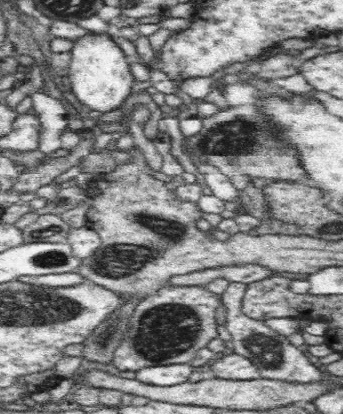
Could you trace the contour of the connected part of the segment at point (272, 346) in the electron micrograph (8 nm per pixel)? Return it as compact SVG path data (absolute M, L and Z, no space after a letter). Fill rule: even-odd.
M229 282L222 294L223 303L227 307L227 325L225 327L233 336L234 351L257 366L263 379L303 384L327 381L319 371L318 365L309 362L309 354L305 354L305 351L293 346L293 343L289 343L289 339L286 339L285 335L278 335L263 320L251 319L242 313L242 299L246 287L245 283Z

